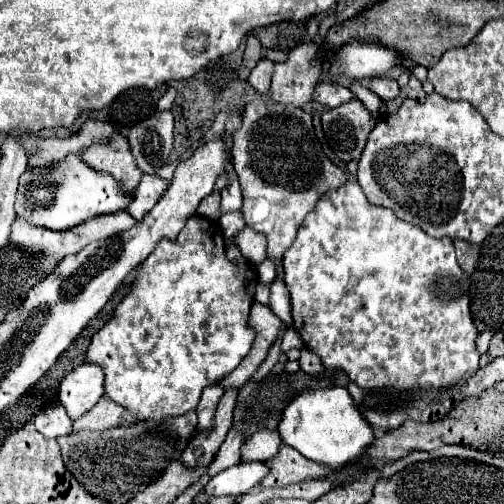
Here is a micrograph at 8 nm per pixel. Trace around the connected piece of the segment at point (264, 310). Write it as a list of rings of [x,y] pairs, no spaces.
[[[254,302],[252,308],[250,308],[248,326],[256,328],[254,344],[252,344],[248,356],[240,362],[240,366],[236,370],[232,370],[228,376],[224,376],[224,380],[220,380],[219,385],[224,389],[242,388],[244,382],[264,362],[266,352],[272,346],[272,340],[276,340],[276,332],[280,328],[280,318],[268,306]]]

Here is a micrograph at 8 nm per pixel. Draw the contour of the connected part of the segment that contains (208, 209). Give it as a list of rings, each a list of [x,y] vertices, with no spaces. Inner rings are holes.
[[[214,190],[210,196],[206,196],[206,198],[204,198],[204,202],[198,206],[198,212],[196,212],[196,214],[204,216],[204,218],[210,218],[210,220],[218,220],[218,215],[220,214],[220,205],[220,191]]]

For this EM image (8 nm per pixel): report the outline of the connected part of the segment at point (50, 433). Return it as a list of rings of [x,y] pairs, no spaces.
[[[50,406],[42,410],[34,418],[34,426],[44,438],[58,438],[72,432],[72,420],[64,406]]]

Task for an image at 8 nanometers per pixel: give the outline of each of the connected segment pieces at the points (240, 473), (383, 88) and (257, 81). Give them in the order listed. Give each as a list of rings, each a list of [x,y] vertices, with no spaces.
[[[262,462],[236,464],[216,474],[204,488],[206,496],[240,496],[250,492],[268,474],[268,466]]]
[[[378,76],[378,78],[370,78],[368,80],[368,90],[374,92],[380,100],[388,102],[388,100],[394,100],[400,96],[400,86],[394,78],[390,76]]]
[[[262,58],[258,62],[258,66],[252,70],[248,82],[252,88],[256,88],[258,92],[266,94],[270,90],[270,78],[272,78],[272,72],[274,72],[274,62],[268,60],[268,58]]]

